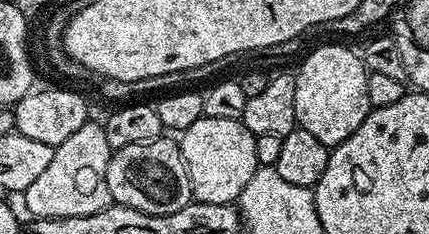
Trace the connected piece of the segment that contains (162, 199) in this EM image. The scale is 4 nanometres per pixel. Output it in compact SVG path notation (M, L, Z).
M162 137L143 145L127 145L116 148L109 156L107 165L107 189L113 203L139 209L152 215L170 215L183 209L193 199L191 181L187 177L181 148Z

